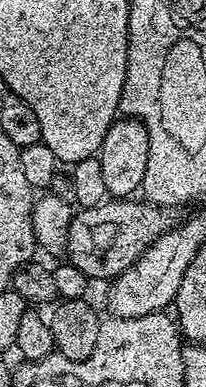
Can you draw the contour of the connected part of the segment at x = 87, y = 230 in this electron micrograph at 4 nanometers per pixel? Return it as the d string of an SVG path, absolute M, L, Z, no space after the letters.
M107 199L96 207L78 209L66 244L69 264L95 282L109 282L128 271L160 235L174 228L176 218L170 213L169 208L152 205L145 199Z

